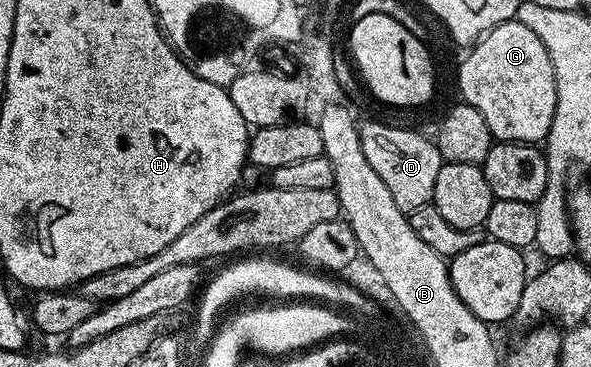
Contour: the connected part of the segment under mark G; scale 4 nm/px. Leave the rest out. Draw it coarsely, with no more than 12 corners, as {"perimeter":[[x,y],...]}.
{"perimeter":[[513,18],[459,67],[492,140],[542,144],[557,89],[541,37]]}

